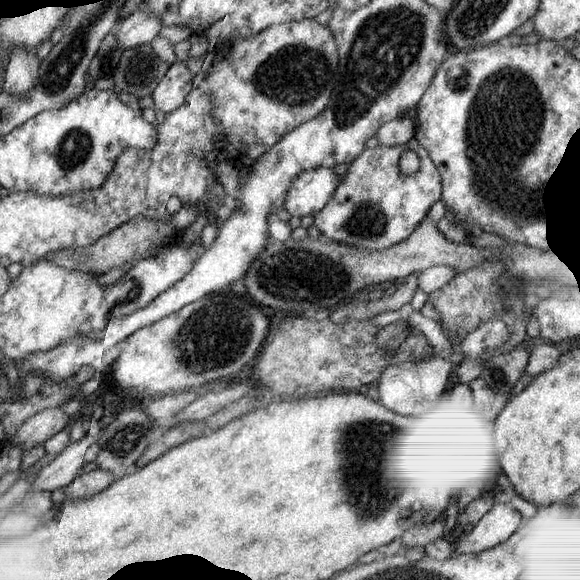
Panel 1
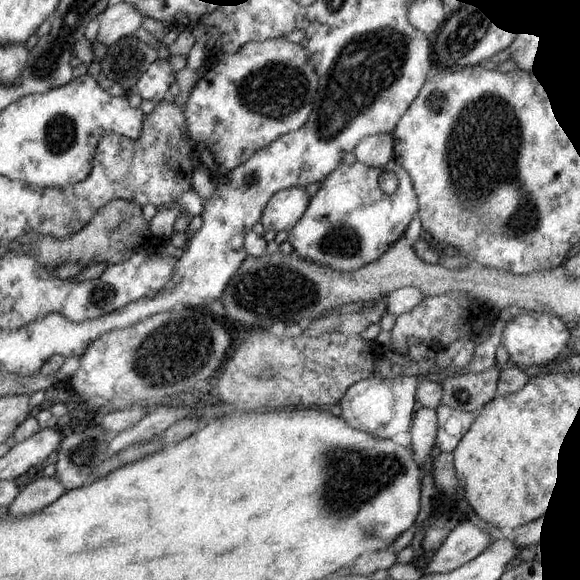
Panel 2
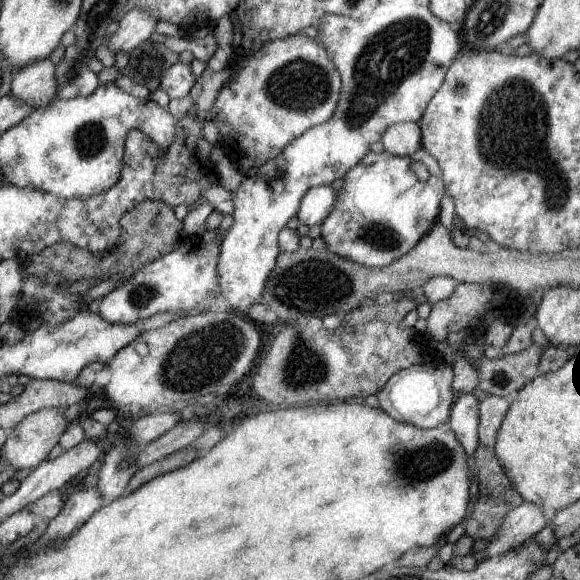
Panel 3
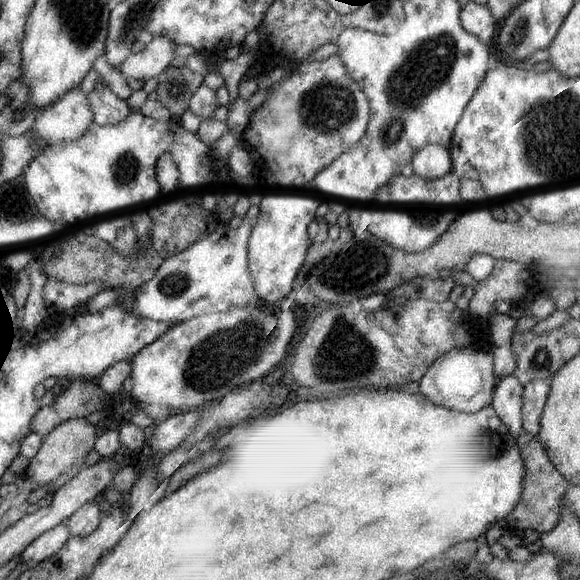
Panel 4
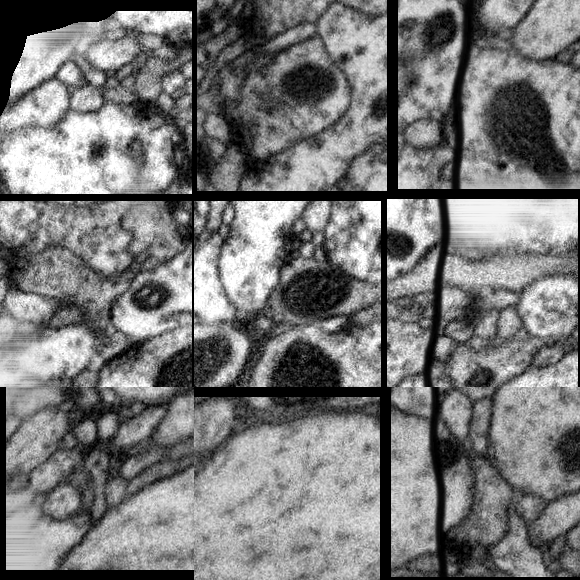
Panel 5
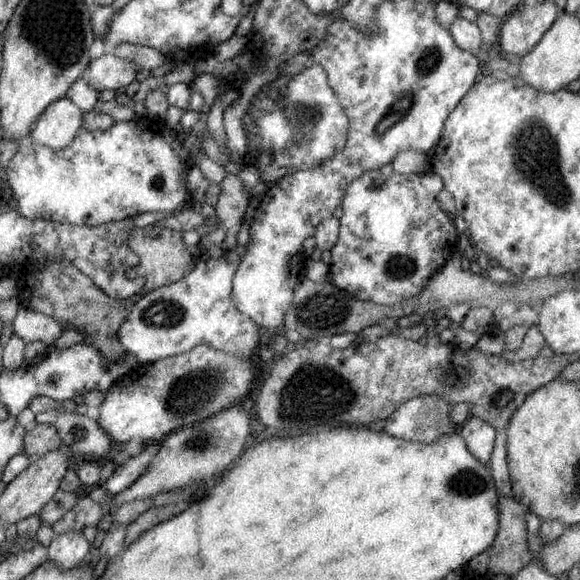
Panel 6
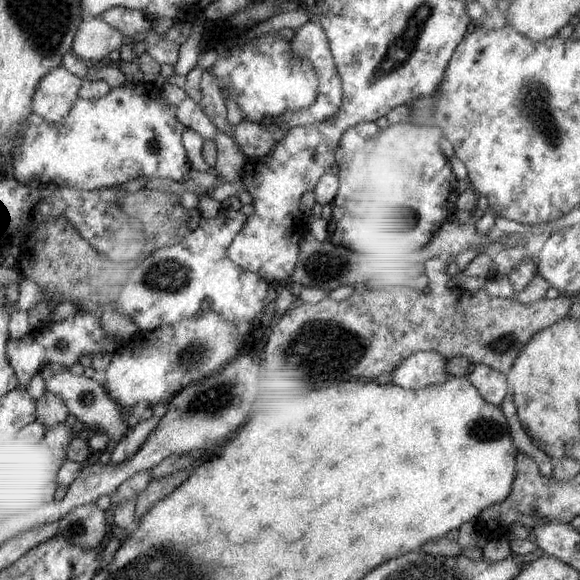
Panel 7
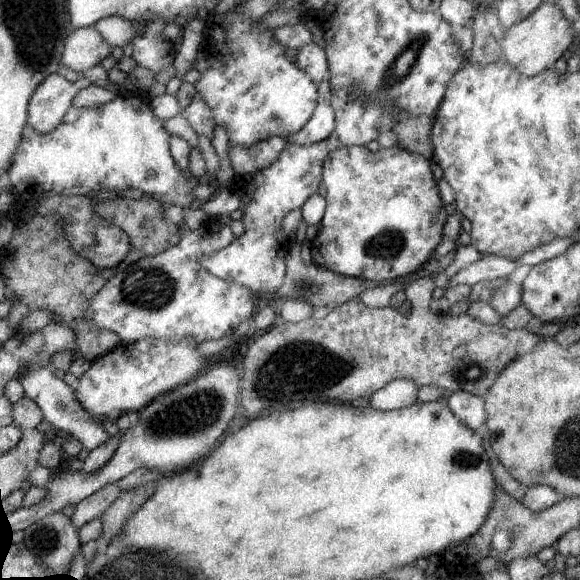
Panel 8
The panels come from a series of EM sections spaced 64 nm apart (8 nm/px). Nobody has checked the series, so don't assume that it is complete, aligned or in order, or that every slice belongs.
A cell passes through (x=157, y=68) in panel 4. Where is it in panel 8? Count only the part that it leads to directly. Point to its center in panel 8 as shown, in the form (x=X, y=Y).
(x=85, y=48)

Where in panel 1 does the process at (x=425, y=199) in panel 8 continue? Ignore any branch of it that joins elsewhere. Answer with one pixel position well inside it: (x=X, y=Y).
(x=375, y=206)

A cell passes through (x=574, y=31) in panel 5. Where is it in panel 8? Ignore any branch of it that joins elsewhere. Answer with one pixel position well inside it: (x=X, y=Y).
(x=531, y=46)

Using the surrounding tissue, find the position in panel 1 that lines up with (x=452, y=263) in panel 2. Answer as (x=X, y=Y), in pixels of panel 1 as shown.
(x=479, y=239)

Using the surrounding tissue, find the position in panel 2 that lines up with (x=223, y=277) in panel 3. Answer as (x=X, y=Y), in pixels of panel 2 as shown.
(x=188, y=278)

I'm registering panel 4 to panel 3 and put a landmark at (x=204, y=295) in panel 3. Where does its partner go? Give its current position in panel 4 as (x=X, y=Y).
(x=233, y=287)

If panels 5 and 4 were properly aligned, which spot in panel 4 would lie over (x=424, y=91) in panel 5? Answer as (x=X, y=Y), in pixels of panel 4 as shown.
(x=430, y=115)

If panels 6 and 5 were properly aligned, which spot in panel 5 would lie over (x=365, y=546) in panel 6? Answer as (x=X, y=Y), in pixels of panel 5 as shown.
(x=354, y=531)

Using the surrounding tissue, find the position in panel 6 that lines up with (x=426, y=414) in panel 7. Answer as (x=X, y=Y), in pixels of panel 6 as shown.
(x=416, y=464)

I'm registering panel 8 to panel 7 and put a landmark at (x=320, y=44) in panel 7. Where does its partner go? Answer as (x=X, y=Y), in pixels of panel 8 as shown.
(x=316, y=64)

